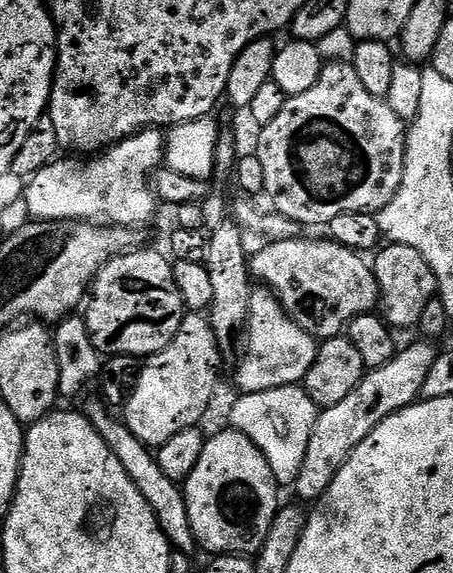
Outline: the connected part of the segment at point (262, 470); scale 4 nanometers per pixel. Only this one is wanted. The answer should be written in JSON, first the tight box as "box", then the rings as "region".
{"box":[184,429,280,556],"region":[[[225,429],[207,437],[204,452],[200,452],[200,464],[196,464],[192,476],[188,476],[184,484],[188,520],[192,524],[195,543],[201,549],[203,546],[211,550],[211,555],[254,556],[264,544],[264,536],[268,536],[268,528],[272,528],[272,520],[280,509],[280,487],[276,476],[272,476],[272,468],[268,468],[268,460],[264,460],[264,452],[260,452],[260,448],[256,448],[256,444],[239,430]]]}

